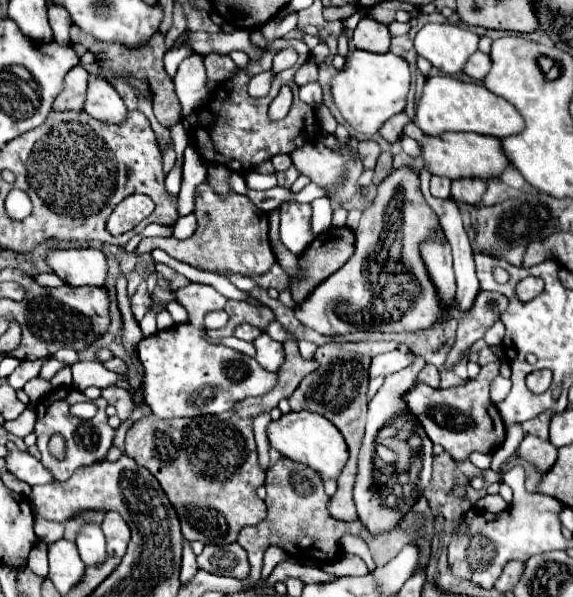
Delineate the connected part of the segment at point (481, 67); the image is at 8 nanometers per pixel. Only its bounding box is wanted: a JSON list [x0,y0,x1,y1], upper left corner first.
[462,50,490,80]

